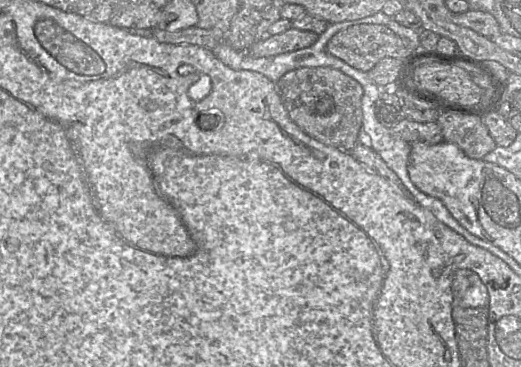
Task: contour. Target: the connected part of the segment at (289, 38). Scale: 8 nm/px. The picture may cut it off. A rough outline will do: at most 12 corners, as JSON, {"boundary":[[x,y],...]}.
{"boundary":[[290,28],[255,41],[252,57],[271,57],[312,46],[319,35]]}

